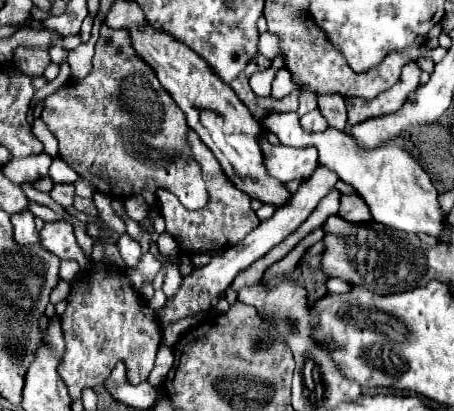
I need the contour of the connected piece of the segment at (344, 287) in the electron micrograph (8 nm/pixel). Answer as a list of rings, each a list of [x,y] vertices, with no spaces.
[[[330,278],[326,282],[326,288],[328,288],[328,292],[334,292],[334,294],[348,294],[352,290],[352,284],[338,280],[338,278]]]

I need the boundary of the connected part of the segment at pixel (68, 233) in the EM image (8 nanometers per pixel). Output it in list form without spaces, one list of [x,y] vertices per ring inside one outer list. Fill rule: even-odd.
[[[48,222],[40,230],[40,244],[56,254],[60,260],[76,260],[82,270],[90,268],[90,260],[86,258],[84,250],[78,246],[74,238],[74,230],[66,222]]]

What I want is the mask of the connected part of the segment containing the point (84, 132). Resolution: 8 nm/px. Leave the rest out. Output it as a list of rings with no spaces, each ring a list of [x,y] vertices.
[[[102,24],[92,72],[82,80],[70,78],[58,92],[48,96],[44,100],[42,120],[58,138],[60,158],[102,194],[128,198],[140,194],[144,188],[148,188],[152,194],[162,188],[176,194],[176,198],[188,210],[200,210],[208,202],[200,164],[194,160],[194,154],[188,146],[186,118],[166,88],[158,82],[154,70],[134,52],[130,32],[126,30],[112,30]]]

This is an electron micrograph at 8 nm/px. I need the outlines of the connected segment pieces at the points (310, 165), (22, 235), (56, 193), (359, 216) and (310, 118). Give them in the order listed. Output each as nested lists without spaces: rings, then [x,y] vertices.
[[[266,140],[260,142],[264,152],[264,164],[270,176],[286,182],[306,180],[318,166],[318,152],[314,148],[284,148],[272,146]]]
[[[26,210],[22,214],[14,214],[14,242],[16,244],[36,244],[38,232],[34,228],[34,216]]]
[[[56,184],[50,196],[64,208],[70,208],[74,204],[74,184]]]
[[[340,194],[340,208],[338,216],[352,224],[368,224],[370,222],[370,210],[362,200],[358,200],[356,194]]]
[[[318,108],[302,116],[302,128],[304,128],[306,132],[322,132],[326,126],[328,126],[328,124],[326,124],[324,116],[318,112]]]

